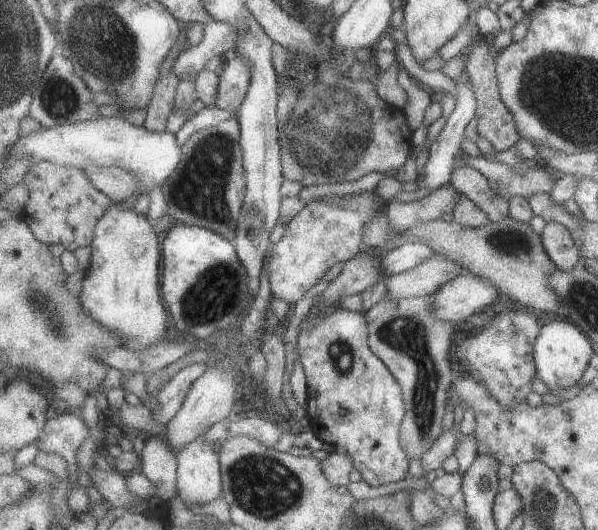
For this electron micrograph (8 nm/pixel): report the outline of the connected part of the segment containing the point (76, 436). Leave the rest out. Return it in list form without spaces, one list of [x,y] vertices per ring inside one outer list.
[[[67,410],[46,421],[36,445],[39,450],[62,455],[69,462],[69,469],[75,475],[79,471],[76,452],[89,434],[86,422],[73,410]]]

